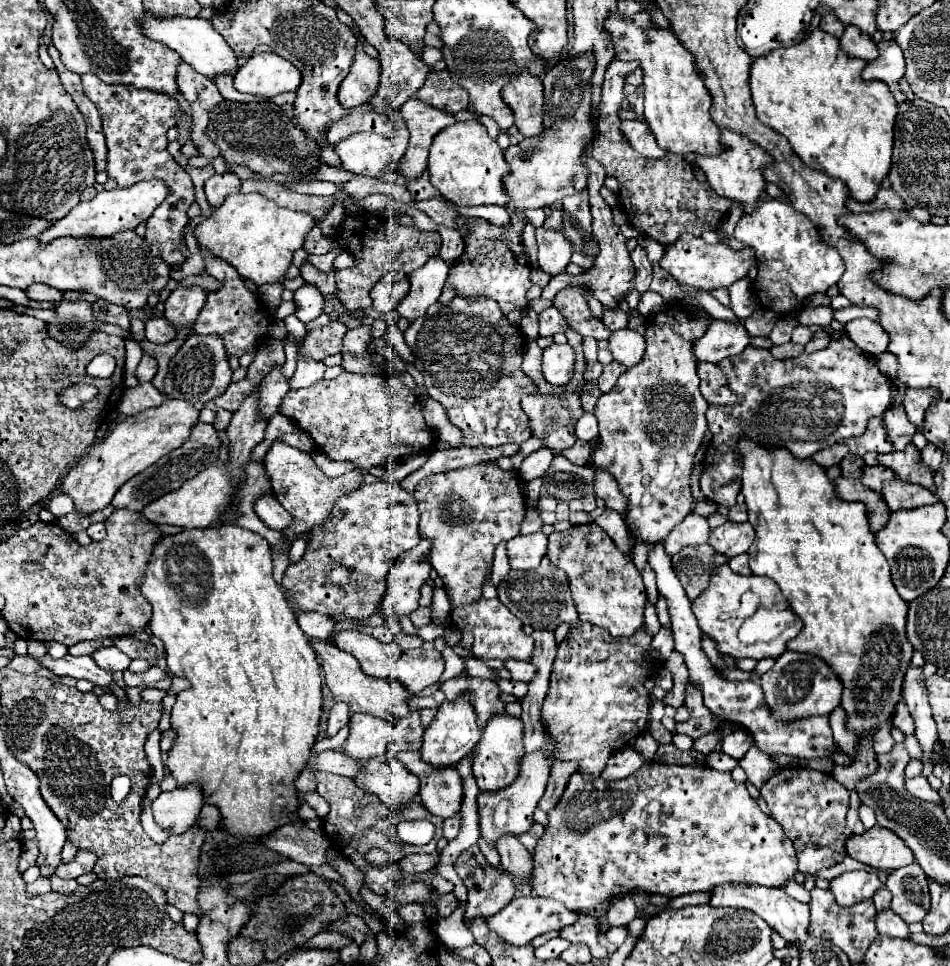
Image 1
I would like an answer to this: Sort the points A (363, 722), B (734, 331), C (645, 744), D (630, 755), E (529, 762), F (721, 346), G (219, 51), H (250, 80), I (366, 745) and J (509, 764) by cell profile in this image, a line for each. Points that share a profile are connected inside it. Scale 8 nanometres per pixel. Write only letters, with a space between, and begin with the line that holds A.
A I
B F
C
D
E
G
H
J

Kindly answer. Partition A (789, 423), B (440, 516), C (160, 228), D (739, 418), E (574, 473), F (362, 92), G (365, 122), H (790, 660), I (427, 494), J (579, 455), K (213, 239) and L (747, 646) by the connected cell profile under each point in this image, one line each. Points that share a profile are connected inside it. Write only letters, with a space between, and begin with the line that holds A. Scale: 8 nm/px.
A D
B I
C
E
F
G
H
J
K
L

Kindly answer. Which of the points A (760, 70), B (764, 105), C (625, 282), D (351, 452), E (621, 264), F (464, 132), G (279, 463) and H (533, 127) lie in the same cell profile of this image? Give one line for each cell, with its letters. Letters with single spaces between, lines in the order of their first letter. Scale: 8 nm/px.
A B
C E
D
F
G
H

